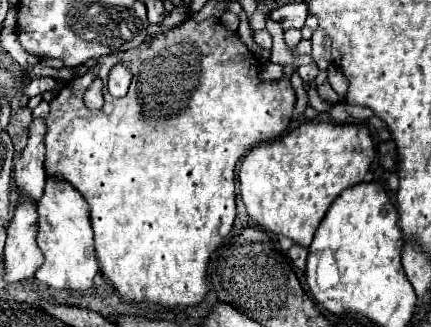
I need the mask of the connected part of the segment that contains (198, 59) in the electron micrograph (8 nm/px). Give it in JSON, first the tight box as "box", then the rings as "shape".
{"box":[44,18,296,306],"shape":[[[208,18],[202,24],[194,20],[186,20],[180,26],[172,28],[166,34],[156,36],[150,46],[142,44],[136,50],[130,50],[126,54],[112,54],[106,58],[100,58],[98,64],[94,66],[94,74],[102,78],[106,84],[108,72],[114,64],[124,64],[132,72],[132,84],[126,96],[114,98],[106,90],[104,106],[100,110],[90,110],[84,104],[84,92],[92,84],[92,70],[80,78],[74,78],[68,82],[50,102],[50,114],[46,120],[46,134],[44,134],[44,144],[46,144],[46,174],[54,180],[64,180],[70,182],[88,202],[90,206],[90,222],[94,228],[94,250],[96,258],[100,262],[102,274],[112,282],[112,286],[118,290],[118,294],[126,300],[132,302],[152,302],[152,304],[162,304],[162,306],[196,306],[200,304],[206,294],[208,294],[208,282],[206,282],[206,270],[212,252],[216,252],[222,242],[228,238],[234,218],[236,218],[236,184],[234,184],[234,168],[236,162],[244,156],[244,152],[252,150],[260,142],[272,142],[282,136],[282,132],[288,128],[294,112],[294,102],[296,94],[290,86],[290,78],[282,76],[278,82],[262,82],[258,78],[258,66],[250,50],[240,42],[240,38],[230,32],[218,18]]]}

